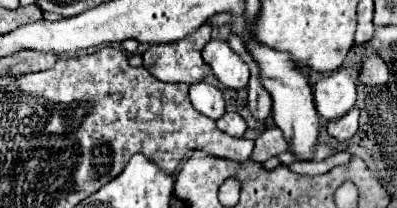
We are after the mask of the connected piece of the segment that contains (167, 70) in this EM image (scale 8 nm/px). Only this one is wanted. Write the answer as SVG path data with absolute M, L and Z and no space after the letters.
M202 24L194 34L166 44L150 44L142 54L144 66L162 82L196 84L210 72L200 52L210 42L210 26Z

